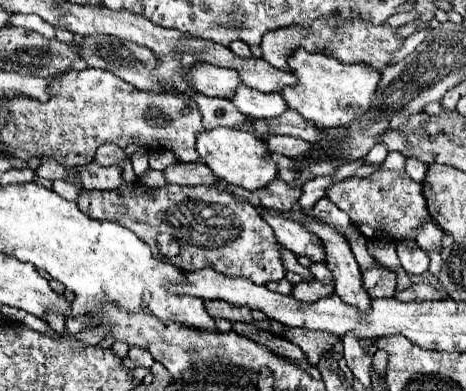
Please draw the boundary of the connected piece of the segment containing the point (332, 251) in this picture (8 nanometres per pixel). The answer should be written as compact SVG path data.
M311 220L305 228L323 240L327 254L327 268L335 278L335 294L345 304L351 304L361 312L367 312L371 308L371 298L361 286L361 272L349 248L349 242L335 228L319 220Z

